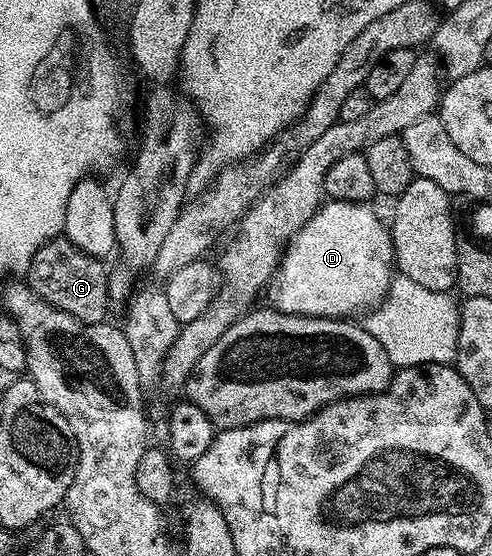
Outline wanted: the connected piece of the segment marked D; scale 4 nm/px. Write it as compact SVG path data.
M334 199L321 203L316 213L292 235L283 249L279 267L270 284L271 303L276 311L294 316L352 318L355 312L363 313L379 305L392 284L394 257L389 225L380 221L372 206L368 202L355 204Z

